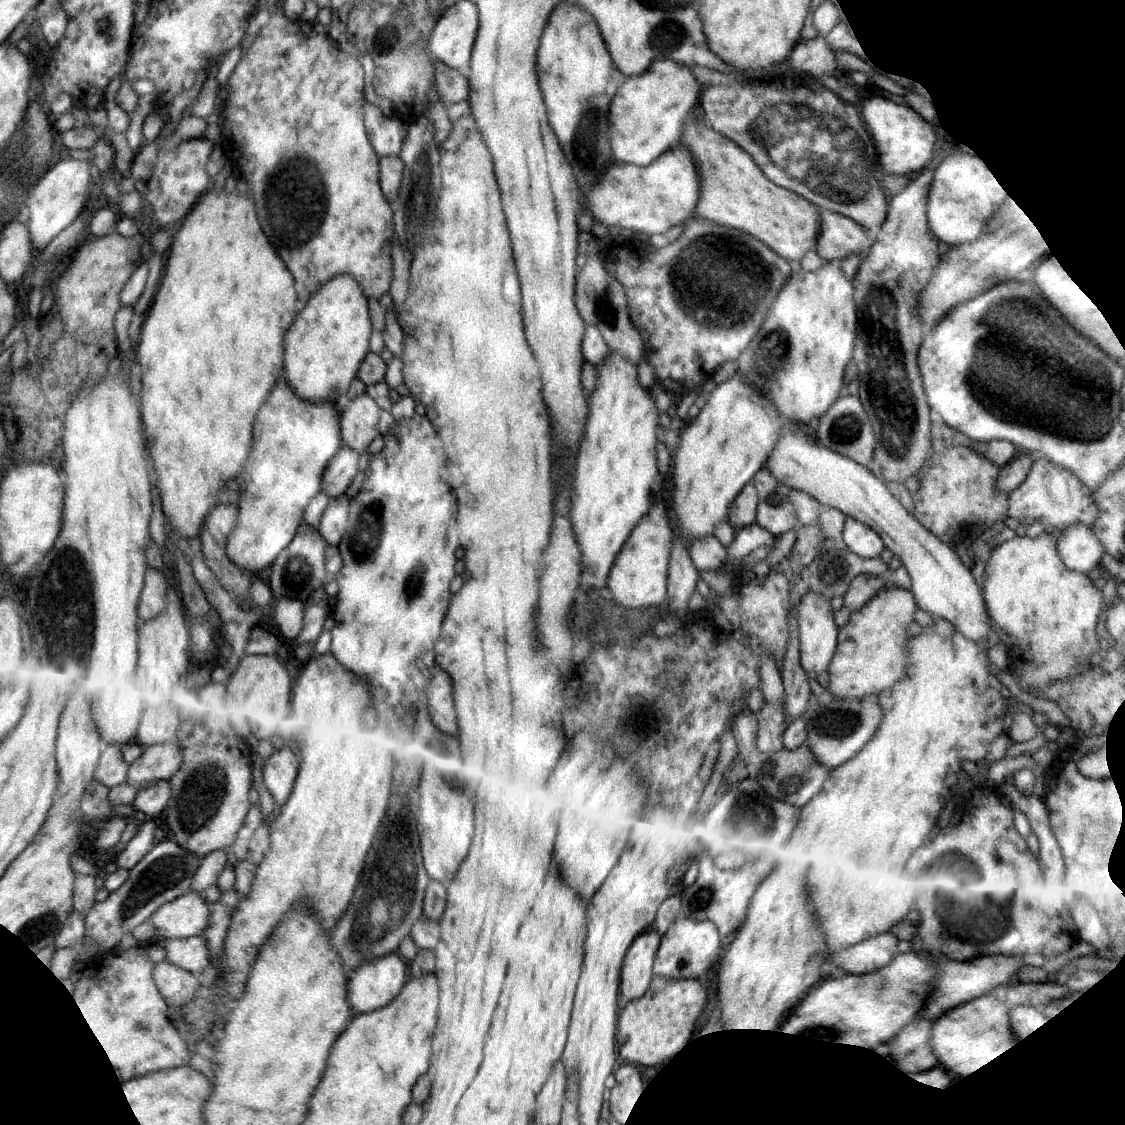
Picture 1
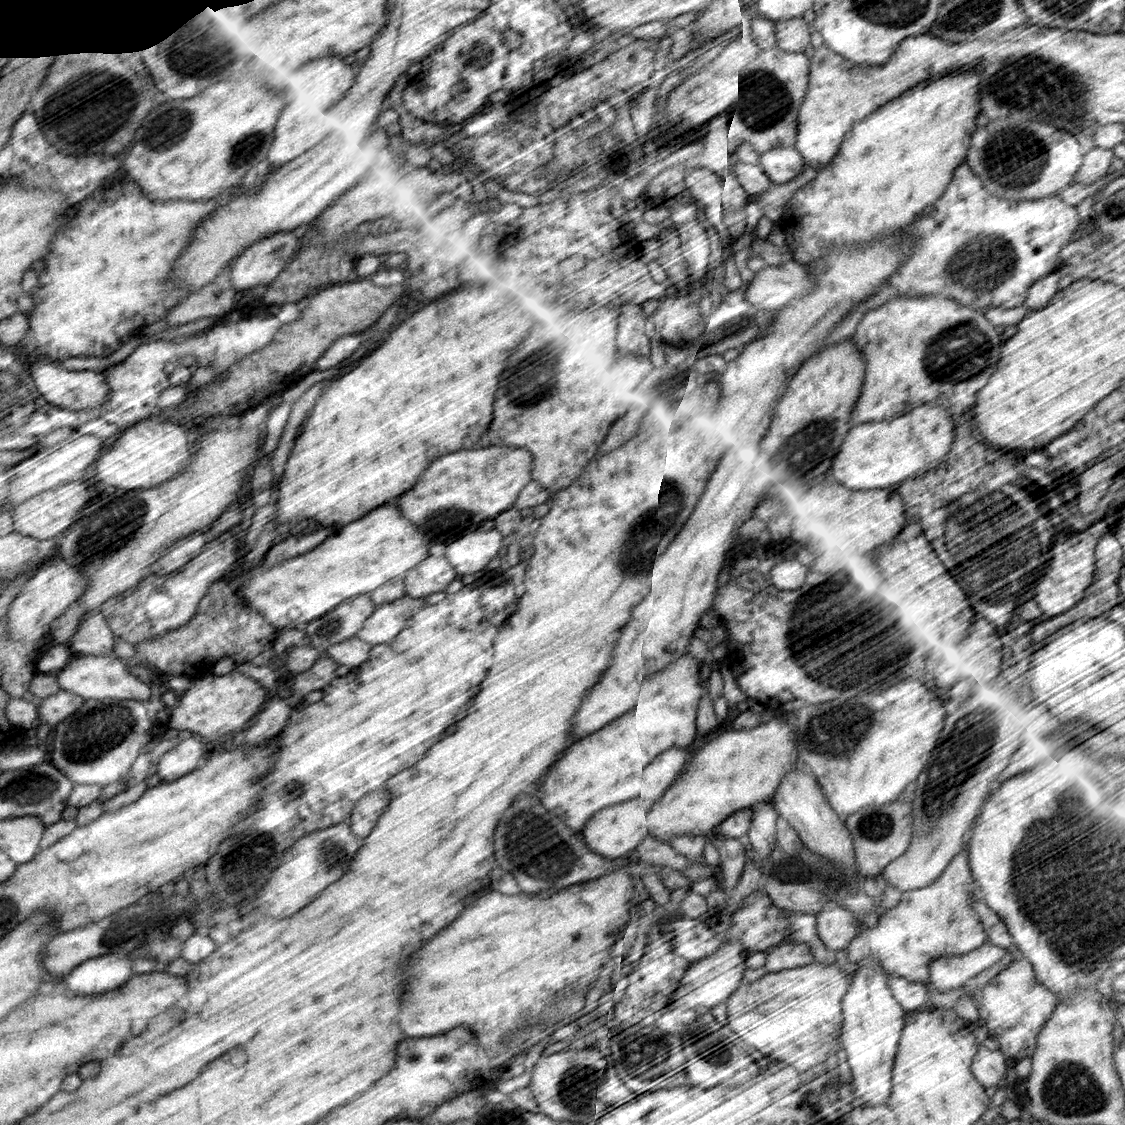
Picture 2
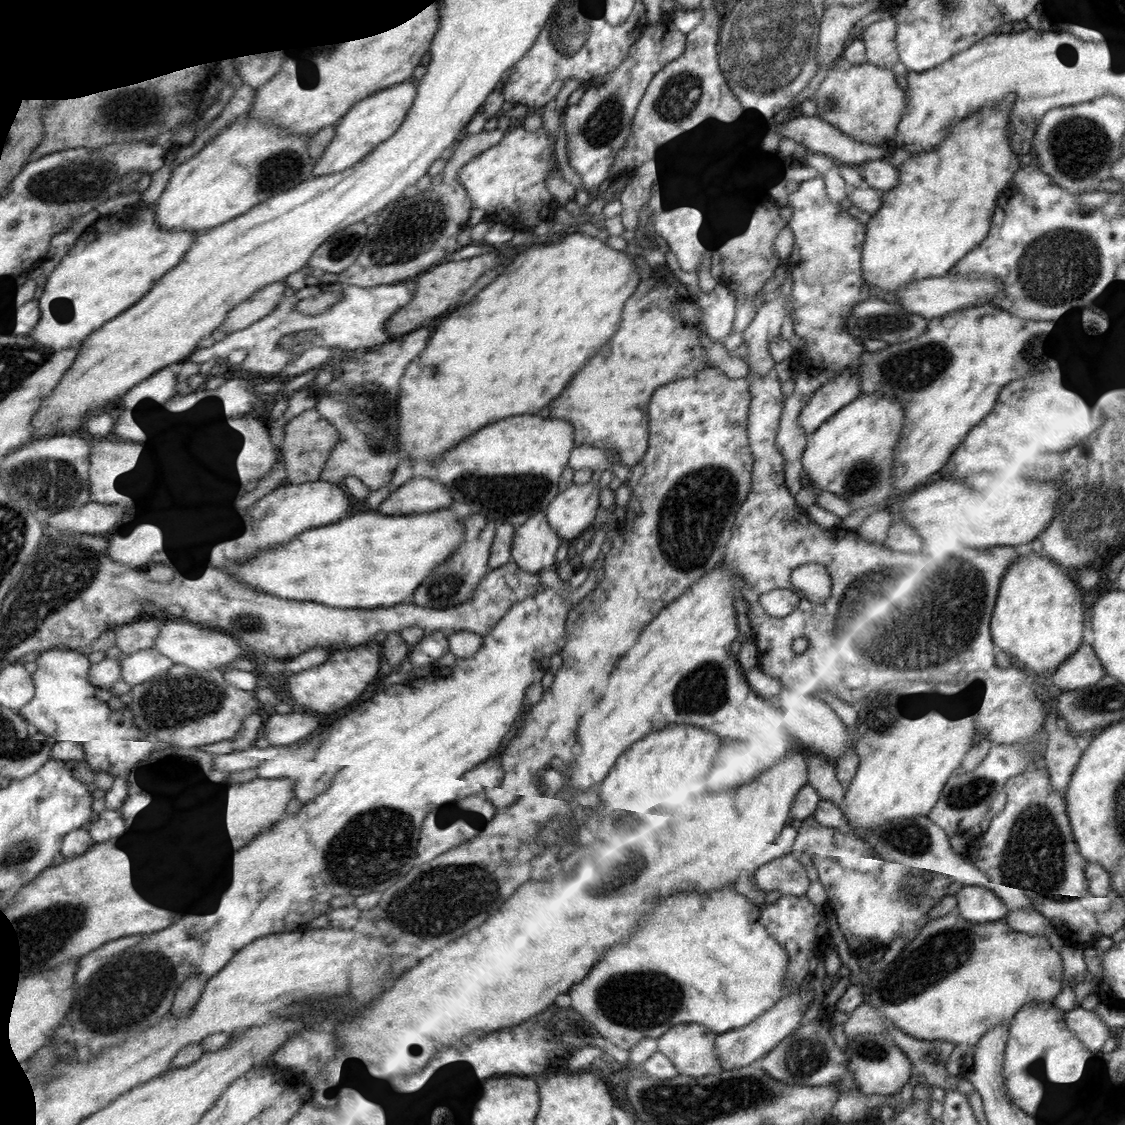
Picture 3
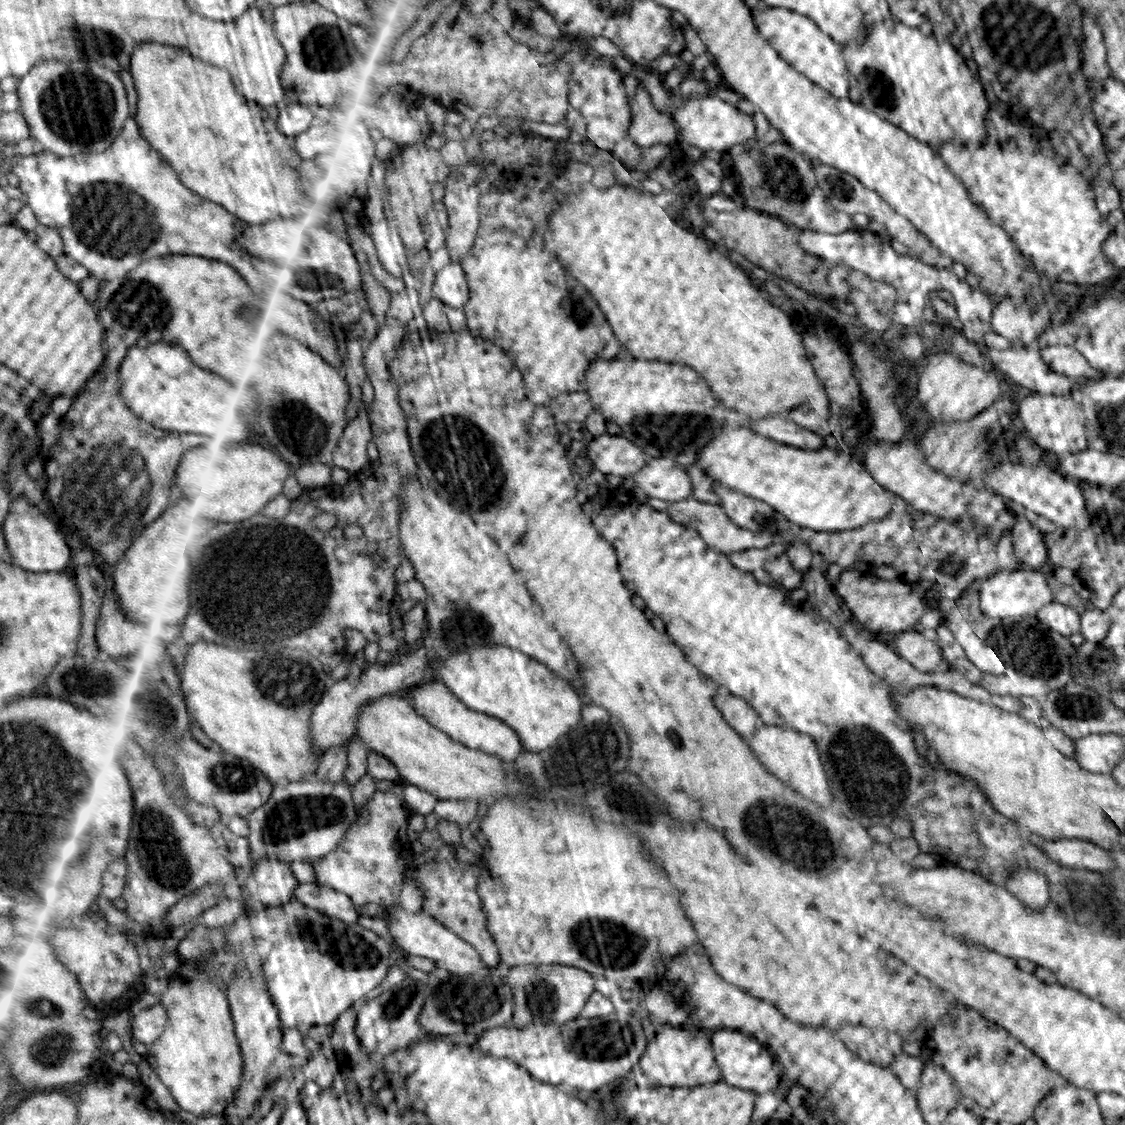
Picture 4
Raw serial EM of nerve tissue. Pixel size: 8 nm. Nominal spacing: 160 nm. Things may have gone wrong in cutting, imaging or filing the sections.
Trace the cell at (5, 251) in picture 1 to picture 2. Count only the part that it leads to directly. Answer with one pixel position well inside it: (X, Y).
(261, 262)

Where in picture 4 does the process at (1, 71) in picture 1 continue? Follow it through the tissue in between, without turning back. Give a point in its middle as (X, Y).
(798, 40)

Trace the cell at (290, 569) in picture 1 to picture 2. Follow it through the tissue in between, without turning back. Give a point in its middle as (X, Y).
(340, 624)

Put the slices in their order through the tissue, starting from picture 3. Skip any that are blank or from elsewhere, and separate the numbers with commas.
3, 4, 2, 1

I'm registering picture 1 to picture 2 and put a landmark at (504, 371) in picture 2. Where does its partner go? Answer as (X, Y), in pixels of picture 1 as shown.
(277, 225)

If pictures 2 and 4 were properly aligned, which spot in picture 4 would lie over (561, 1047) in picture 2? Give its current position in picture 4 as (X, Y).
(560, 958)

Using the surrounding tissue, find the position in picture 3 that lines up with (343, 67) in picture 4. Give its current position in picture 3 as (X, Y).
(815, 123)

